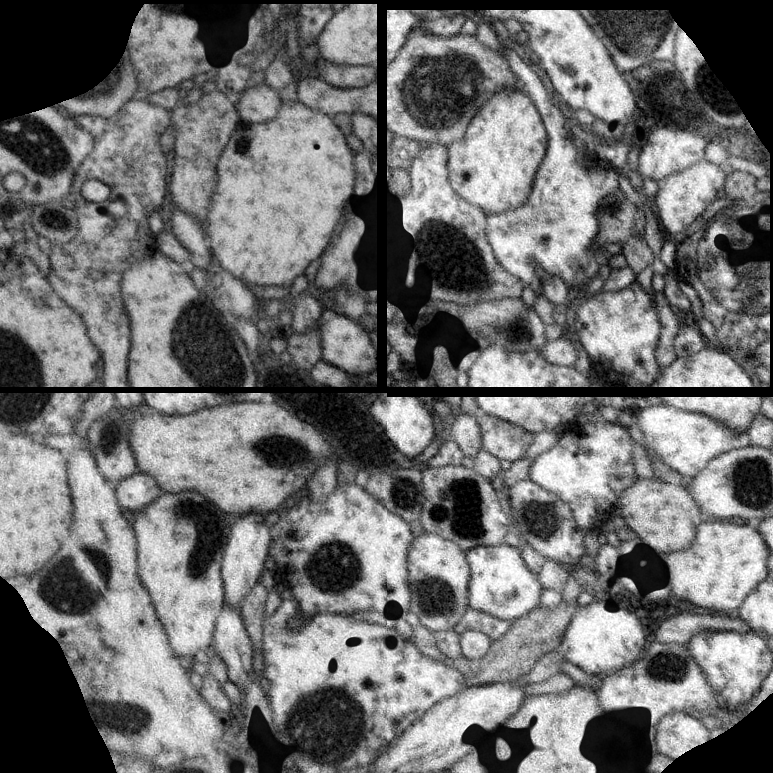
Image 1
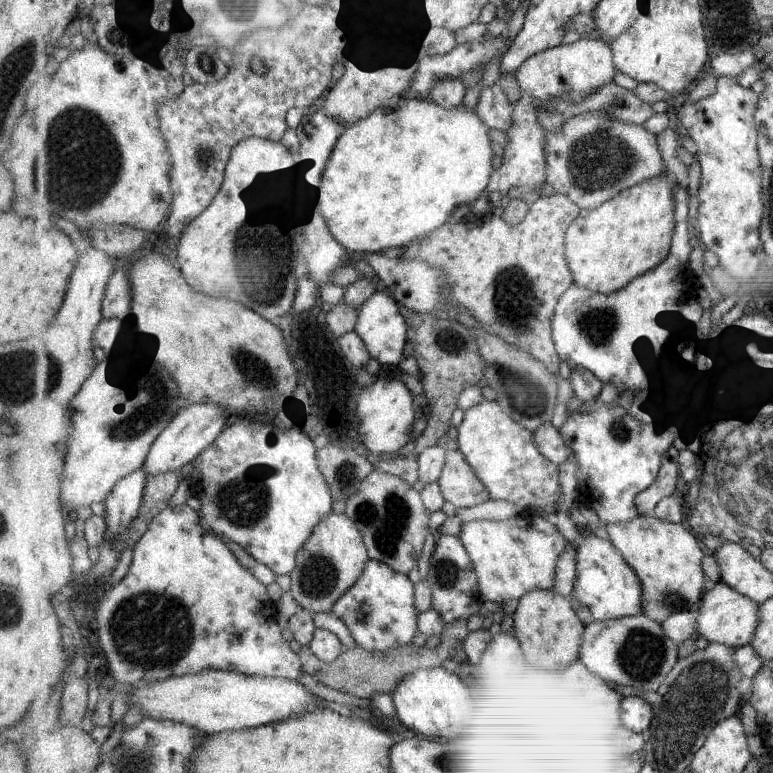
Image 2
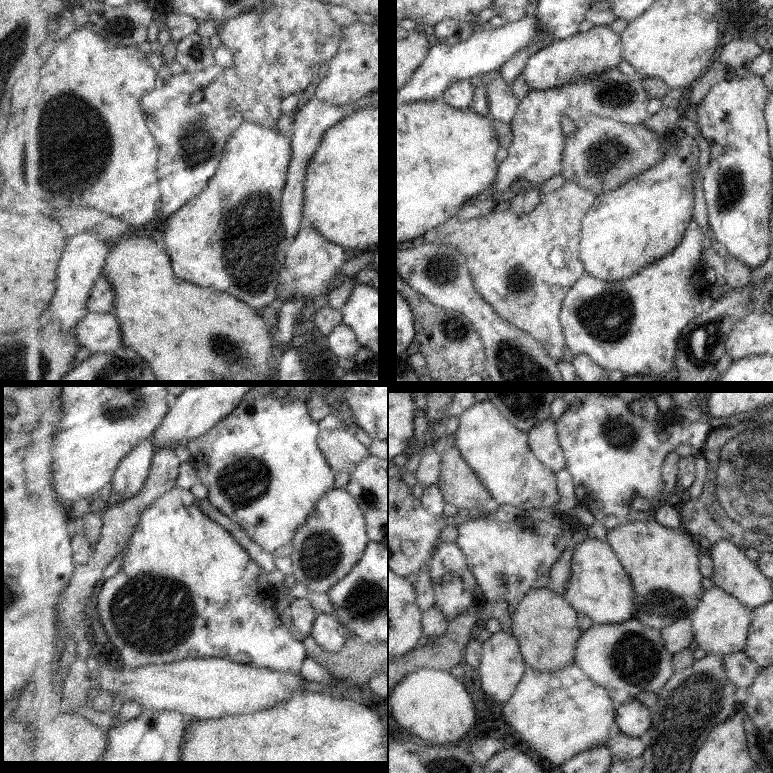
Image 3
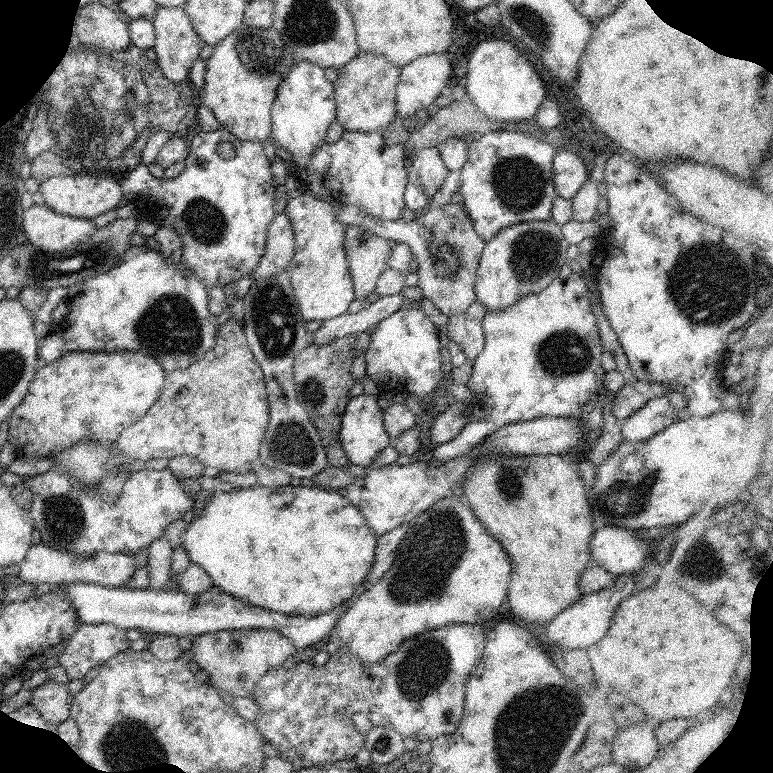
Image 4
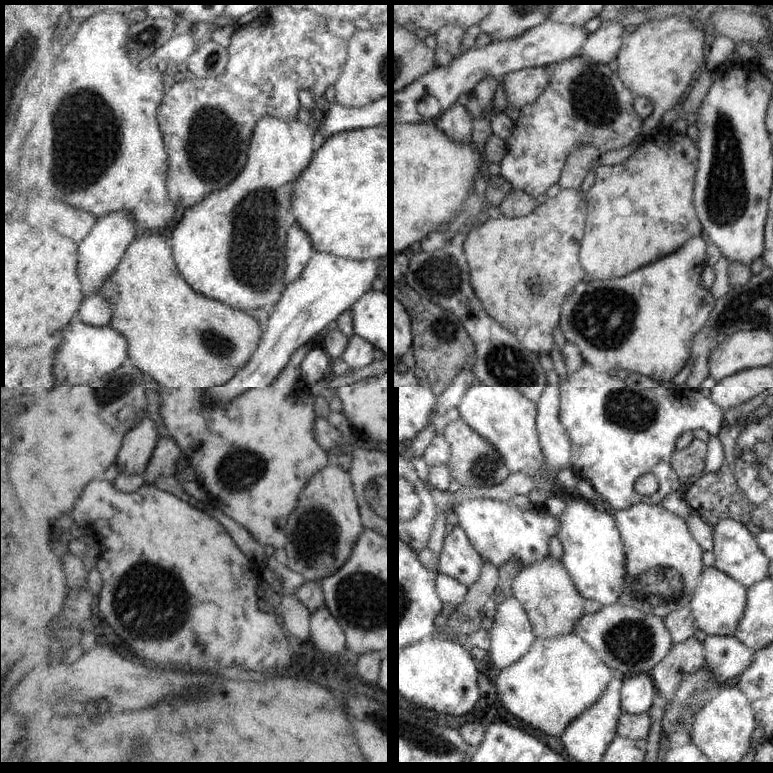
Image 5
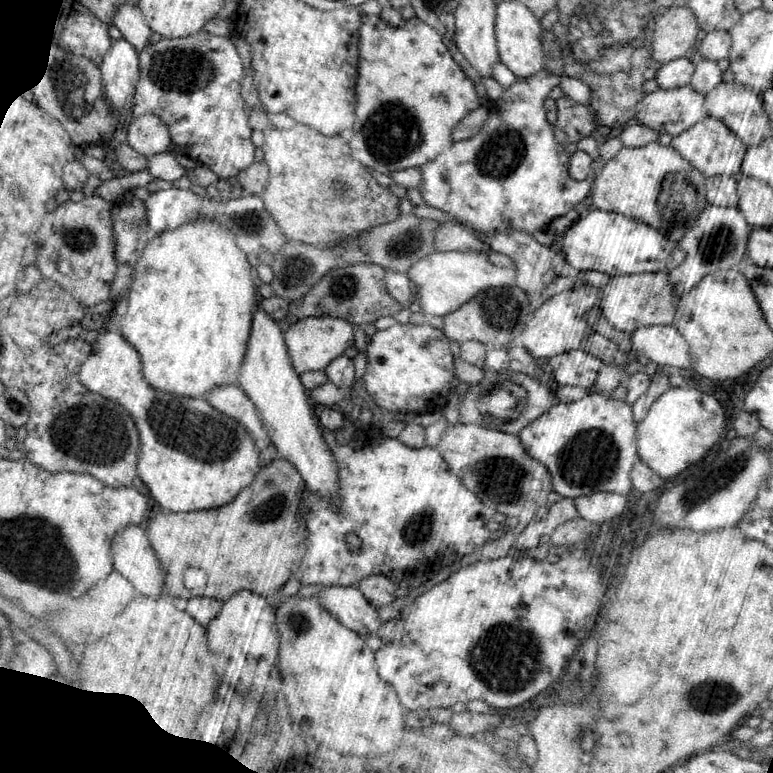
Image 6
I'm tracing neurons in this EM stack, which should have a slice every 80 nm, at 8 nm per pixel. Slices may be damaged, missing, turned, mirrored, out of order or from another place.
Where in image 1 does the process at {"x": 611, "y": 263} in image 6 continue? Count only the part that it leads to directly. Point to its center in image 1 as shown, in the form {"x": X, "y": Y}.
{"x": 687, "y": 441}

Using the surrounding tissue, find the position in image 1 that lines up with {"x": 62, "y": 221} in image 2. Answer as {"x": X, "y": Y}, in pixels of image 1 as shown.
{"x": 24, "y": 431}

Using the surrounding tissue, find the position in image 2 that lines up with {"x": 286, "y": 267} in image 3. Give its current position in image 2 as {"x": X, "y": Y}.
{"x": 295, "y": 274}

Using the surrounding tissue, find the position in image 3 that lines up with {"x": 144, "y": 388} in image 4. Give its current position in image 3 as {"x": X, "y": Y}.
{"x": 598, "y": 244}

